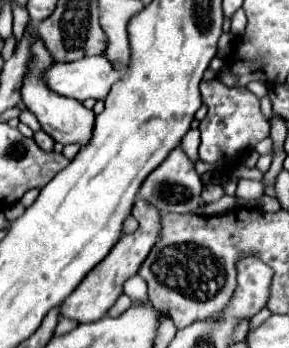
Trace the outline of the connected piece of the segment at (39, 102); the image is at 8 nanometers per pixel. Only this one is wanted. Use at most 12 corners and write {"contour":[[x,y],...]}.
{"contour":[[41,40],[21,92],[55,142],[87,146],[95,114],[51,92],[41,72],[53,64]]}

